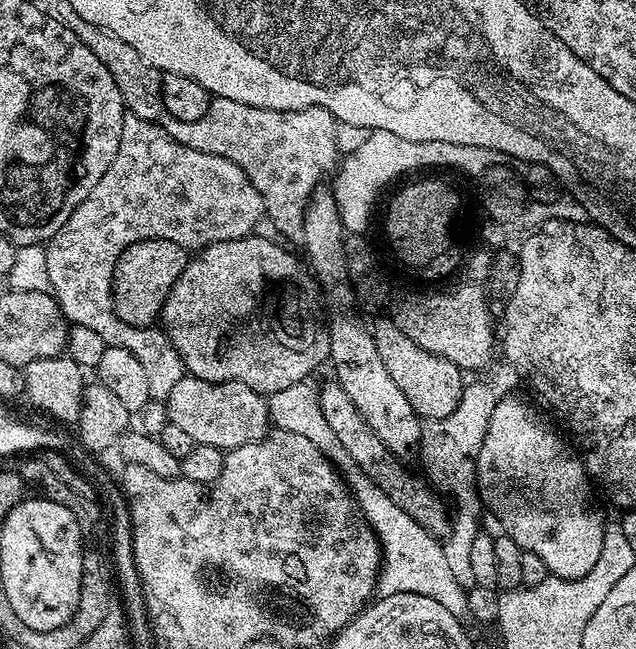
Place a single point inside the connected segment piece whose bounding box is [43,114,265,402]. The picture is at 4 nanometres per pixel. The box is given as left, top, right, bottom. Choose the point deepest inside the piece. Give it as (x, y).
(156, 189)

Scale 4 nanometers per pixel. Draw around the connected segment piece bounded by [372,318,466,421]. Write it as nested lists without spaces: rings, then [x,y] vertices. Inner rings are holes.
[[[390,318],[374,324],[372,337],[390,378],[394,378],[398,390],[406,394],[406,402],[410,402],[417,416],[429,421],[454,414],[466,387],[466,376],[461,368],[454,366],[454,362],[446,362],[446,358],[438,354],[430,354],[430,350],[422,350],[422,346],[406,338],[406,334],[402,334],[402,330],[398,330],[398,326]]]

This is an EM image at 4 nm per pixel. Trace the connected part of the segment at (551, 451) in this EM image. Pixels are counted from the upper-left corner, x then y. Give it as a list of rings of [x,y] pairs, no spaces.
[[[501,395],[494,406],[494,414],[490,414],[486,438],[482,438],[476,459],[476,478],[483,503],[500,508],[503,531],[518,542],[522,551],[537,556],[551,575],[562,580],[578,580],[594,570],[594,562],[598,562],[598,554],[602,554],[606,521],[592,501],[594,484],[584,469],[583,460],[569,448],[534,405],[516,396]]]

